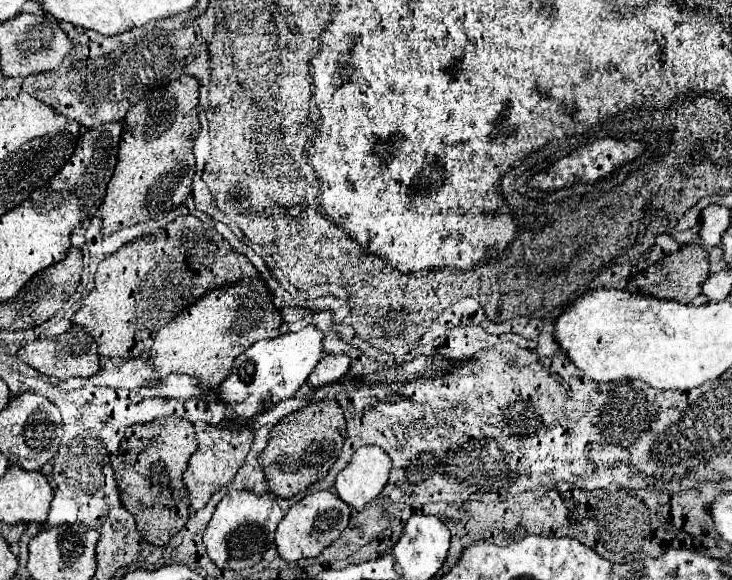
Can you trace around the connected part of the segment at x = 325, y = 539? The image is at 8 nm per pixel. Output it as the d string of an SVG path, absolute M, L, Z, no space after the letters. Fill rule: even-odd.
M330 490L306 494L302 500L290 506L290 510L276 528L278 554L288 562L314 558L342 534L342 530L348 526L348 520L350 520L350 506L344 500L340 500L338 494Z

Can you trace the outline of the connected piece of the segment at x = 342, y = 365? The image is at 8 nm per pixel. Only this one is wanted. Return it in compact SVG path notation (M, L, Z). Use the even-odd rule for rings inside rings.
M326 354L316 370L308 376L308 386L310 388L320 388L330 382L340 380L350 368L350 356L348 354Z

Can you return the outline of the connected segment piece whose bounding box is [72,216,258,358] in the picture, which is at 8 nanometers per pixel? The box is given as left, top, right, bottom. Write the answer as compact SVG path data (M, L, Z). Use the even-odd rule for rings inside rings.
M178 216L160 232L122 246L98 264L96 286L72 316L72 324L92 334L102 358L134 358L150 350L156 332L208 286L224 286L224 282L238 282L256 274L252 262L220 238L210 224L196 216Z

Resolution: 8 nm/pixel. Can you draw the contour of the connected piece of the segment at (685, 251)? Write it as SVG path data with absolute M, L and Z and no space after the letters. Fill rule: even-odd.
M694 244L692 248L680 248L676 252L666 254L662 260L654 262L646 270L632 276L626 290L634 294L636 292L648 294L660 300L678 300L682 304L688 304L692 302L692 298L700 294L700 284L708 278L708 274L710 274L708 272L708 252L700 244Z

